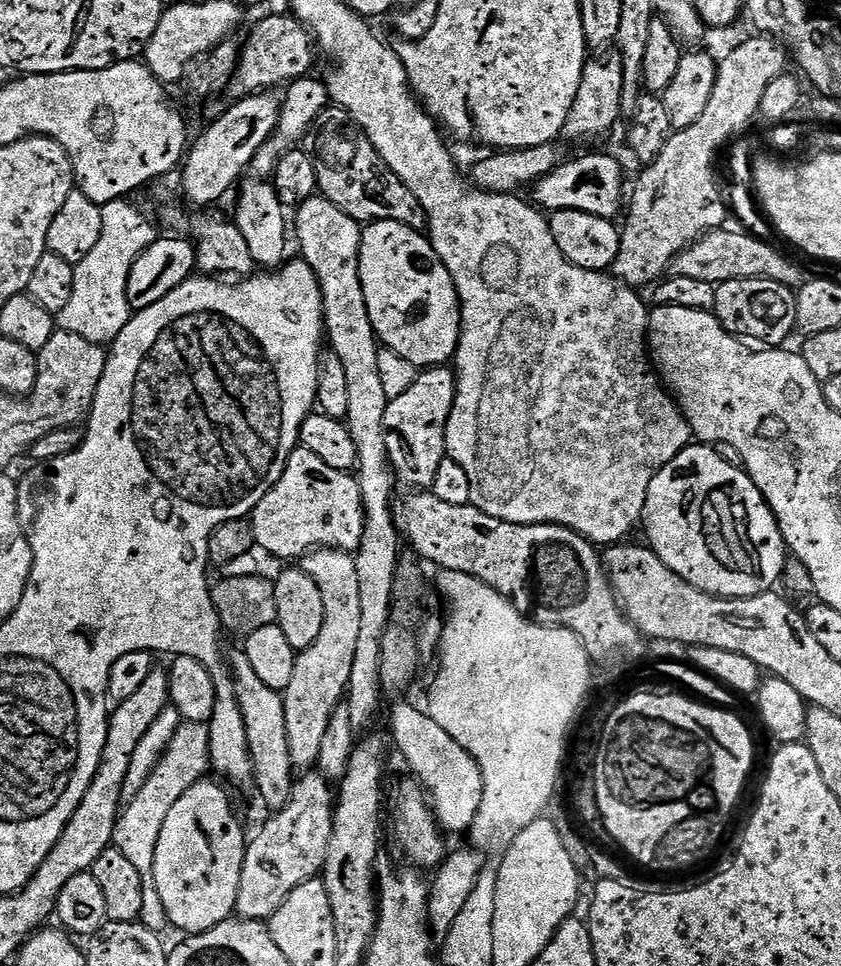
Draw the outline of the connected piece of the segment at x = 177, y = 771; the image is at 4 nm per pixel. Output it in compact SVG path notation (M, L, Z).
M183 721L162 758L156 763L150 778L146 780L146 785L125 805L116 824L113 847L118 848L129 859L142 877L142 914L139 923L156 935L161 935L169 927L168 915L154 879L154 855L157 854L162 825L166 822L171 807L190 790L190 786L207 777L210 767L208 725Z

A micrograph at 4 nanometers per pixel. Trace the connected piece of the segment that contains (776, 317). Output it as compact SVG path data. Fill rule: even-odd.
M750 278L722 282L716 285L714 315L731 336L760 346L780 346L788 335L796 332L796 292L789 285L773 280Z

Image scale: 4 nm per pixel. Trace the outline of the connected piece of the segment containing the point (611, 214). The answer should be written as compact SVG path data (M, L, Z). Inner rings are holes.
M600 152L580 156L577 160L568 158L552 173L548 173L536 181L531 192L533 196L531 199L548 214L562 210L578 210L582 214L594 214L598 218L615 221L616 215L619 212L621 215L626 204L624 172L614 157L603 156Z

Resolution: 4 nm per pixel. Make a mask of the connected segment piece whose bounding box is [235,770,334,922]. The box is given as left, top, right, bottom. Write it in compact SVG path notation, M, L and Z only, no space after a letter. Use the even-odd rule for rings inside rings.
M308 770L303 773L304 776L295 781L292 785L292 793L290 794L290 802L286 802L286 806L279 810L273 811L272 816L260 829L256 832L256 837L247 841L244 849L244 865L242 866L242 878L238 882L238 898L236 899L235 915L242 920L259 920L267 922L272 919L272 915L278 910L278 906L282 906L282 902L286 902L286 898L290 898L290 894L294 890L298 890L298 886L302 886L302 882L310 882L317 879L324 871L324 863L326 862L326 850L330 850L330 834L334 826L334 818L332 817L332 809L334 807L334 788L327 778L319 772L319 770Z

